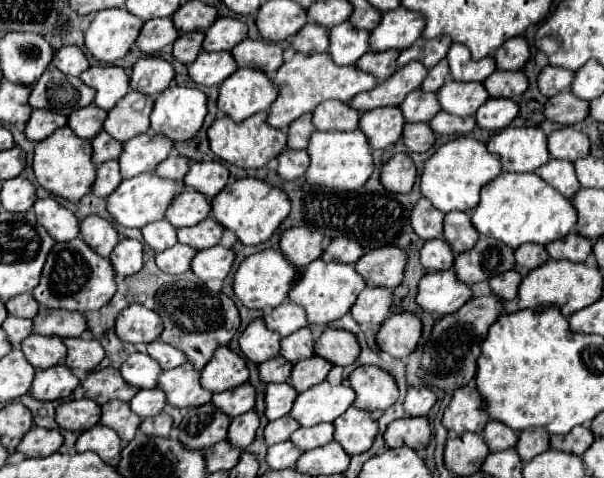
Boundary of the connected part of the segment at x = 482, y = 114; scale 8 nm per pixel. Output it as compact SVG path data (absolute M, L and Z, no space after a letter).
M489 99L485 105L479 107L475 119L481 129L499 131L505 129L519 113L519 103L513 99Z

